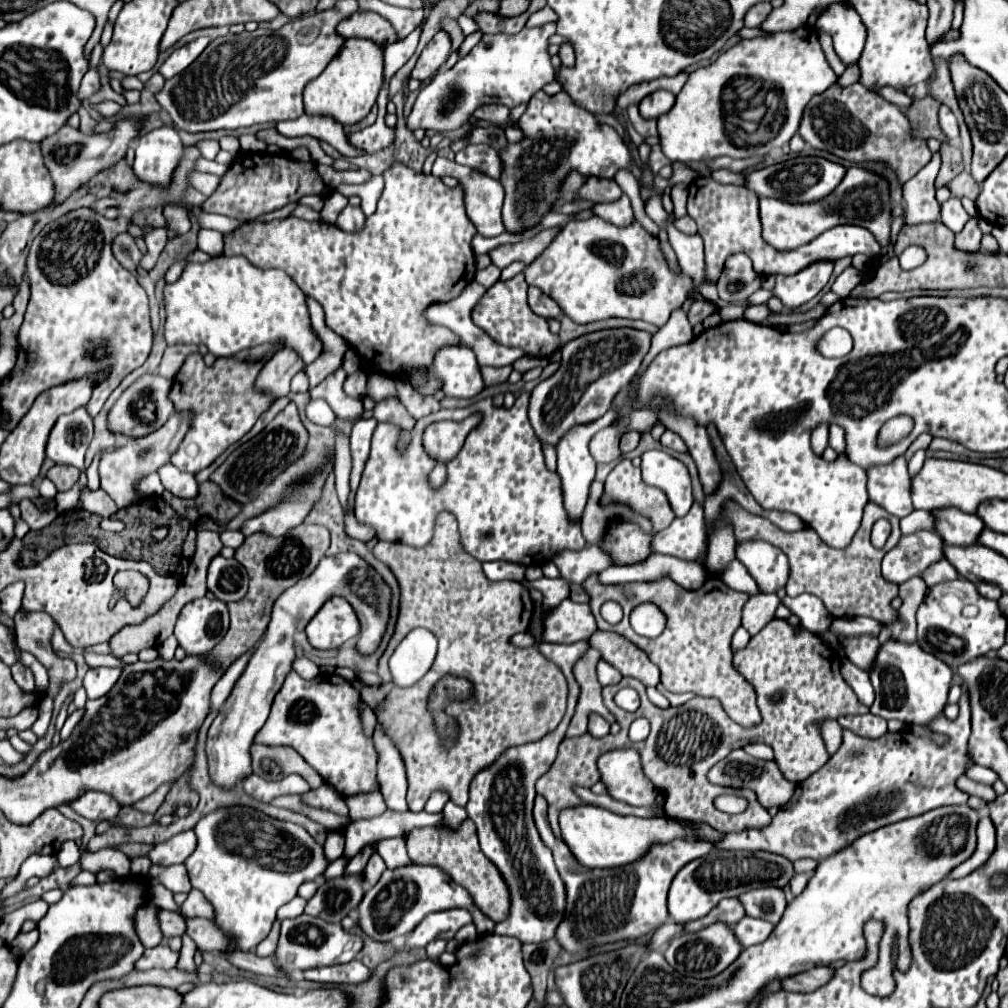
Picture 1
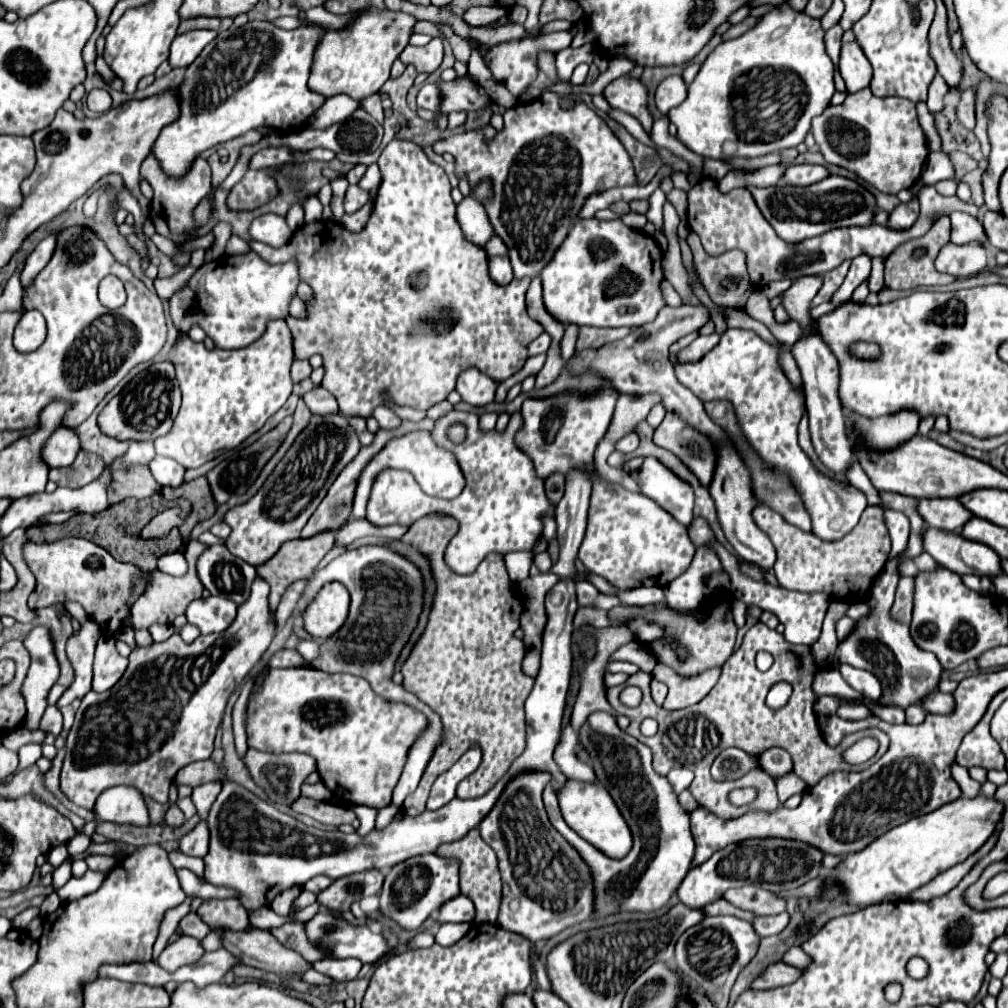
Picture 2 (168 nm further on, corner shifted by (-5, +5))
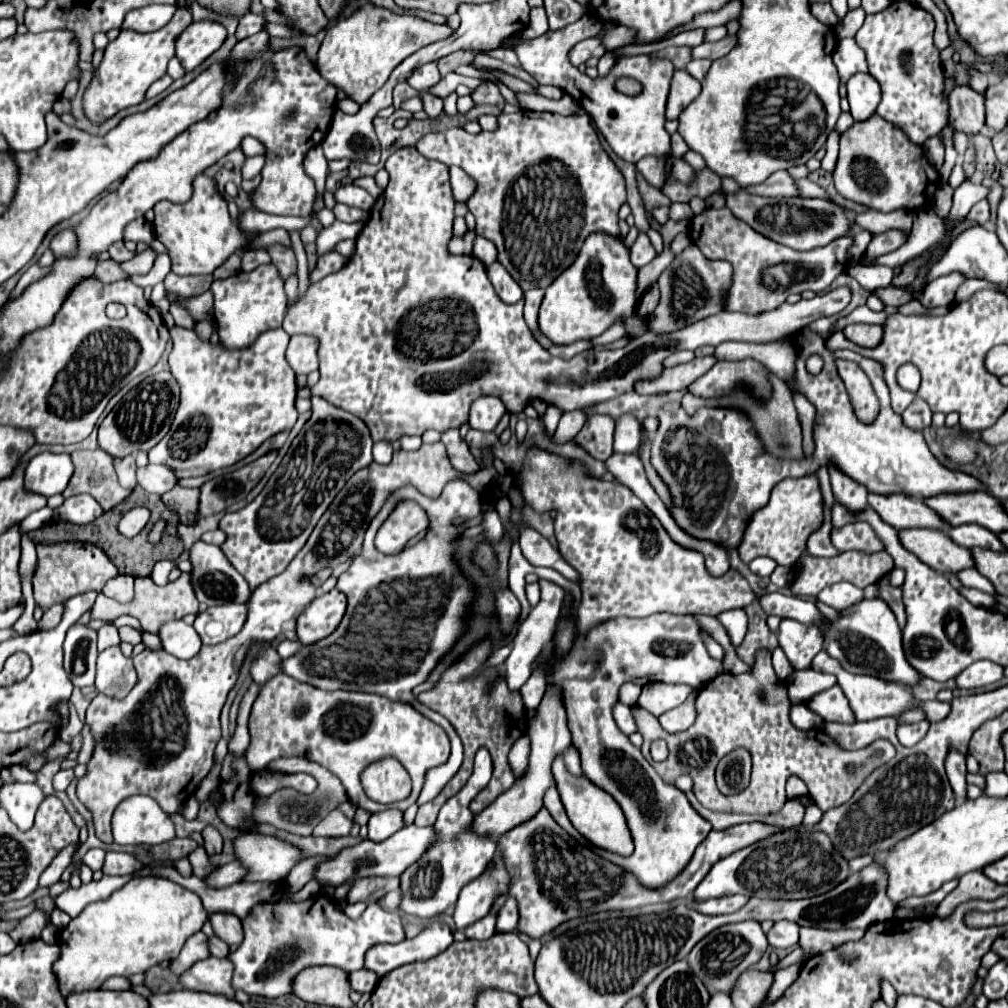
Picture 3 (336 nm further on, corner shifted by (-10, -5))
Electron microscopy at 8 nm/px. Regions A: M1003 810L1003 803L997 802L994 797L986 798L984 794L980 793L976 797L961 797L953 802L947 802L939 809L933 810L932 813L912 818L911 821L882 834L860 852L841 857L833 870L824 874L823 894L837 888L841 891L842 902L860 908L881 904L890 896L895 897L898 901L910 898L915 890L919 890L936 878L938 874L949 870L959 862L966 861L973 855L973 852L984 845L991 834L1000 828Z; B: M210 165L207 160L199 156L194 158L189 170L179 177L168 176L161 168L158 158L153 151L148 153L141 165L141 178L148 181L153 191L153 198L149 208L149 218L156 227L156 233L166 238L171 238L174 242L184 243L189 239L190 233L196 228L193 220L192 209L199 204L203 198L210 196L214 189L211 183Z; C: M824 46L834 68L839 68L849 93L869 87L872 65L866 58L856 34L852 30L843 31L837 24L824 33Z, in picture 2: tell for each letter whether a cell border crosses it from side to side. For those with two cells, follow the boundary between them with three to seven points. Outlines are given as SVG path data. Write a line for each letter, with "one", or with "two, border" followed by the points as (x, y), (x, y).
A: one
B: one
C: two, border (845, 31), (841, 35), (840, 40), (841, 47), (837, 64), (839, 67)

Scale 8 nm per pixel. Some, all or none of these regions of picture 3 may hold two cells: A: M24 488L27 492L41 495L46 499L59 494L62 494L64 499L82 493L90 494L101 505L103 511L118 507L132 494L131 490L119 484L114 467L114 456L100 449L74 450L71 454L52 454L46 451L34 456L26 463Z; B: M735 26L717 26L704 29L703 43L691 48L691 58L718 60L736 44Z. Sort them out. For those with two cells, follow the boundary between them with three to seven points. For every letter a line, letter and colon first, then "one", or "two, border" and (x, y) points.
A: two, border (70, 454), (73, 472), (62, 493)
B: two, border (726, 27), (726, 33), (722, 37), (703, 43)

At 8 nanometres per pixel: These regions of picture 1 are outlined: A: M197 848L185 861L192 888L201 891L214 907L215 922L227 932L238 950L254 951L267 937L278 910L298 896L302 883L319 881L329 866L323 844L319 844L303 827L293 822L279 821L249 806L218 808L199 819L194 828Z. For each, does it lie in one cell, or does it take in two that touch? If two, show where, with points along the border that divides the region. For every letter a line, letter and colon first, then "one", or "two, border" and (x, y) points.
A: one

